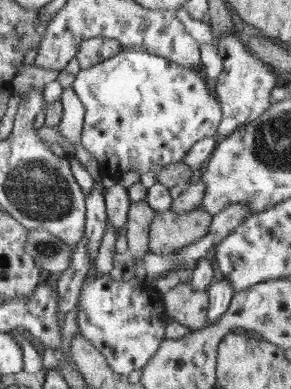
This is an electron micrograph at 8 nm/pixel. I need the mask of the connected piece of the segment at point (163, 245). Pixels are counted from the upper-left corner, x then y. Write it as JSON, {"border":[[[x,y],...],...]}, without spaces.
{"border":[[[200,206],[184,214],[176,214],[171,208],[156,213],[149,234],[151,252],[166,257],[198,242],[207,234],[211,219]]]}

